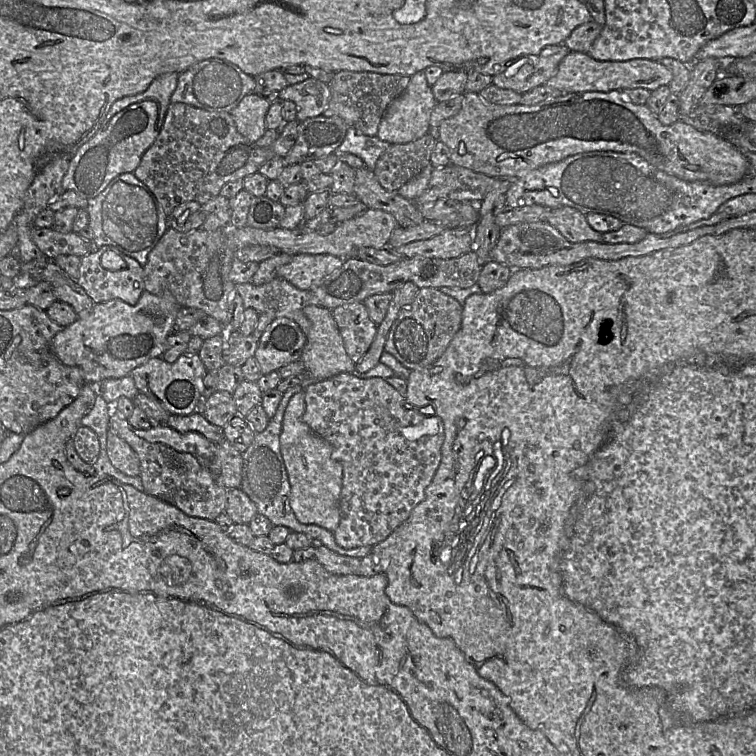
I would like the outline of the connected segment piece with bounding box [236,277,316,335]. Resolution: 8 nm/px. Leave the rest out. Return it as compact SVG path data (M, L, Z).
M276 277L263 285L254 285L252 282L238 284L236 291L241 295L245 308L253 308L259 314L274 309L276 318L285 317L293 320L307 335L310 322L303 309L316 304L310 290L298 289L287 280Z

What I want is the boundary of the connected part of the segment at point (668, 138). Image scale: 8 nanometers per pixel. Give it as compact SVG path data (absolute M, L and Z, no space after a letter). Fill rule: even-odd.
M620 90L568 93L531 106L491 104L484 101L476 92L465 92L461 110L443 120L438 130L439 141L450 149L452 165L465 167L495 179L517 179L546 164L592 151L636 153L657 169L679 179L704 181L713 185L737 183L749 170L745 153L732 143L711 132L696 129L688 120L678 120L672 125L663 125L646 104L632 103Z

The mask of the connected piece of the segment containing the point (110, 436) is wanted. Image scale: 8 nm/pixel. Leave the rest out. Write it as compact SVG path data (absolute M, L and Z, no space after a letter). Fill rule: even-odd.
M110 427L107 432L106 450L116 469L129 476L140 476L140 461L136 452Z

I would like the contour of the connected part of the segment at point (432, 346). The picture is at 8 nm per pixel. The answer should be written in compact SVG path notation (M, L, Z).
M421 288L410 306L401 311L392 324L384 349L409 370L434 363L446 350L462 322L463 305L438 288Z

